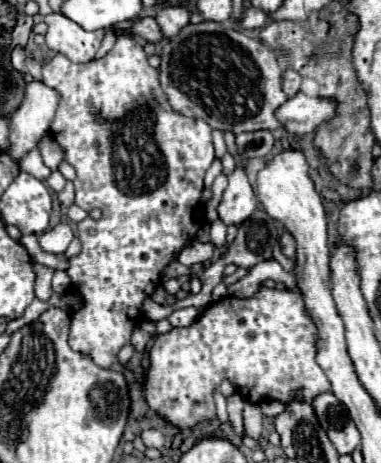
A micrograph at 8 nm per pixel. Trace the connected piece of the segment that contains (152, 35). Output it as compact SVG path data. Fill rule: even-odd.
M144 17L144 19L140 19L140 21L132 27L132 35L140 35L140 37L144 37L146 41L152 41L152 43L158 43L158 41L164 39L162 29L158 27L158 23L156 23L154 17Z

